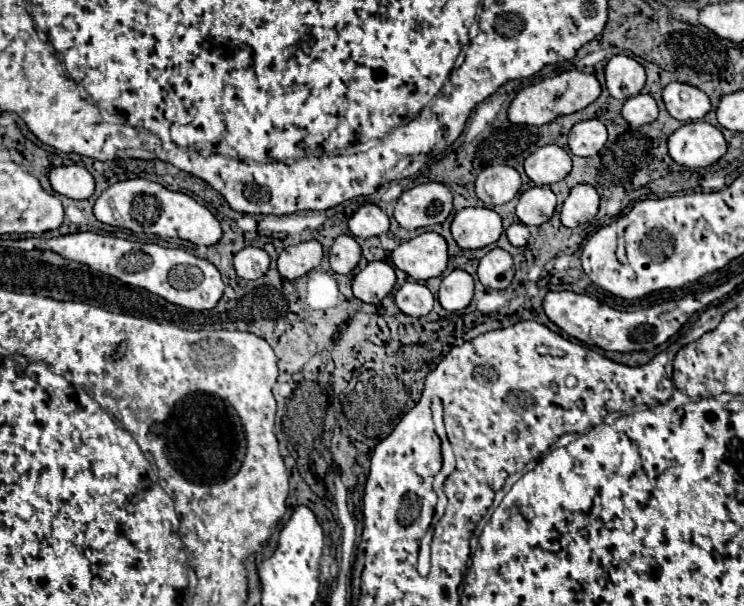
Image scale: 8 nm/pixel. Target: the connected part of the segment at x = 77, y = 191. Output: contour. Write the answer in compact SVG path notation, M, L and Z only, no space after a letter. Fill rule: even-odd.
M63 165L55 167L49 173L51 185L59 195L71 197L71 199L89 199L95 191L93 175L79 165Z

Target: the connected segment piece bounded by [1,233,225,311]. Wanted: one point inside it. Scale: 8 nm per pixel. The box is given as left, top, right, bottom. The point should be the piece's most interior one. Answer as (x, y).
(183, 279)

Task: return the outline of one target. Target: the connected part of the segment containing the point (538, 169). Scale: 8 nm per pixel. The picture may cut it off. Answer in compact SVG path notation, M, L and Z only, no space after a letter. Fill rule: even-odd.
M557 145L539 147L525 159L525 173L535 185L553 185L565 179L571 171L571 157Z

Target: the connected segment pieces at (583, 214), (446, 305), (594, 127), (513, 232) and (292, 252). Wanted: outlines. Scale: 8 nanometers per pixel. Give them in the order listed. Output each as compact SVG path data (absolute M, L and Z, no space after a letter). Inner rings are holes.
M575 185L561 209L561 223L565 227L577 227L595 217L599 209L599 193L593 185Z
M455 269L443 277L439 289L439 303L447 311L463 311L473 299L473 277L463 271Z
M581 121L573 125L569 133L569 149L573 155L579 157L593 157L597 155L607 141L607 129L603 127L601 121Z
M513 223L505 233L509 237L509 243L515 247L523 247L529 241L529 229L523 223Z
M303 241L285 247L277 259L277 269L285 279L297 279L319 267L323 259L323 249L319 241Z

